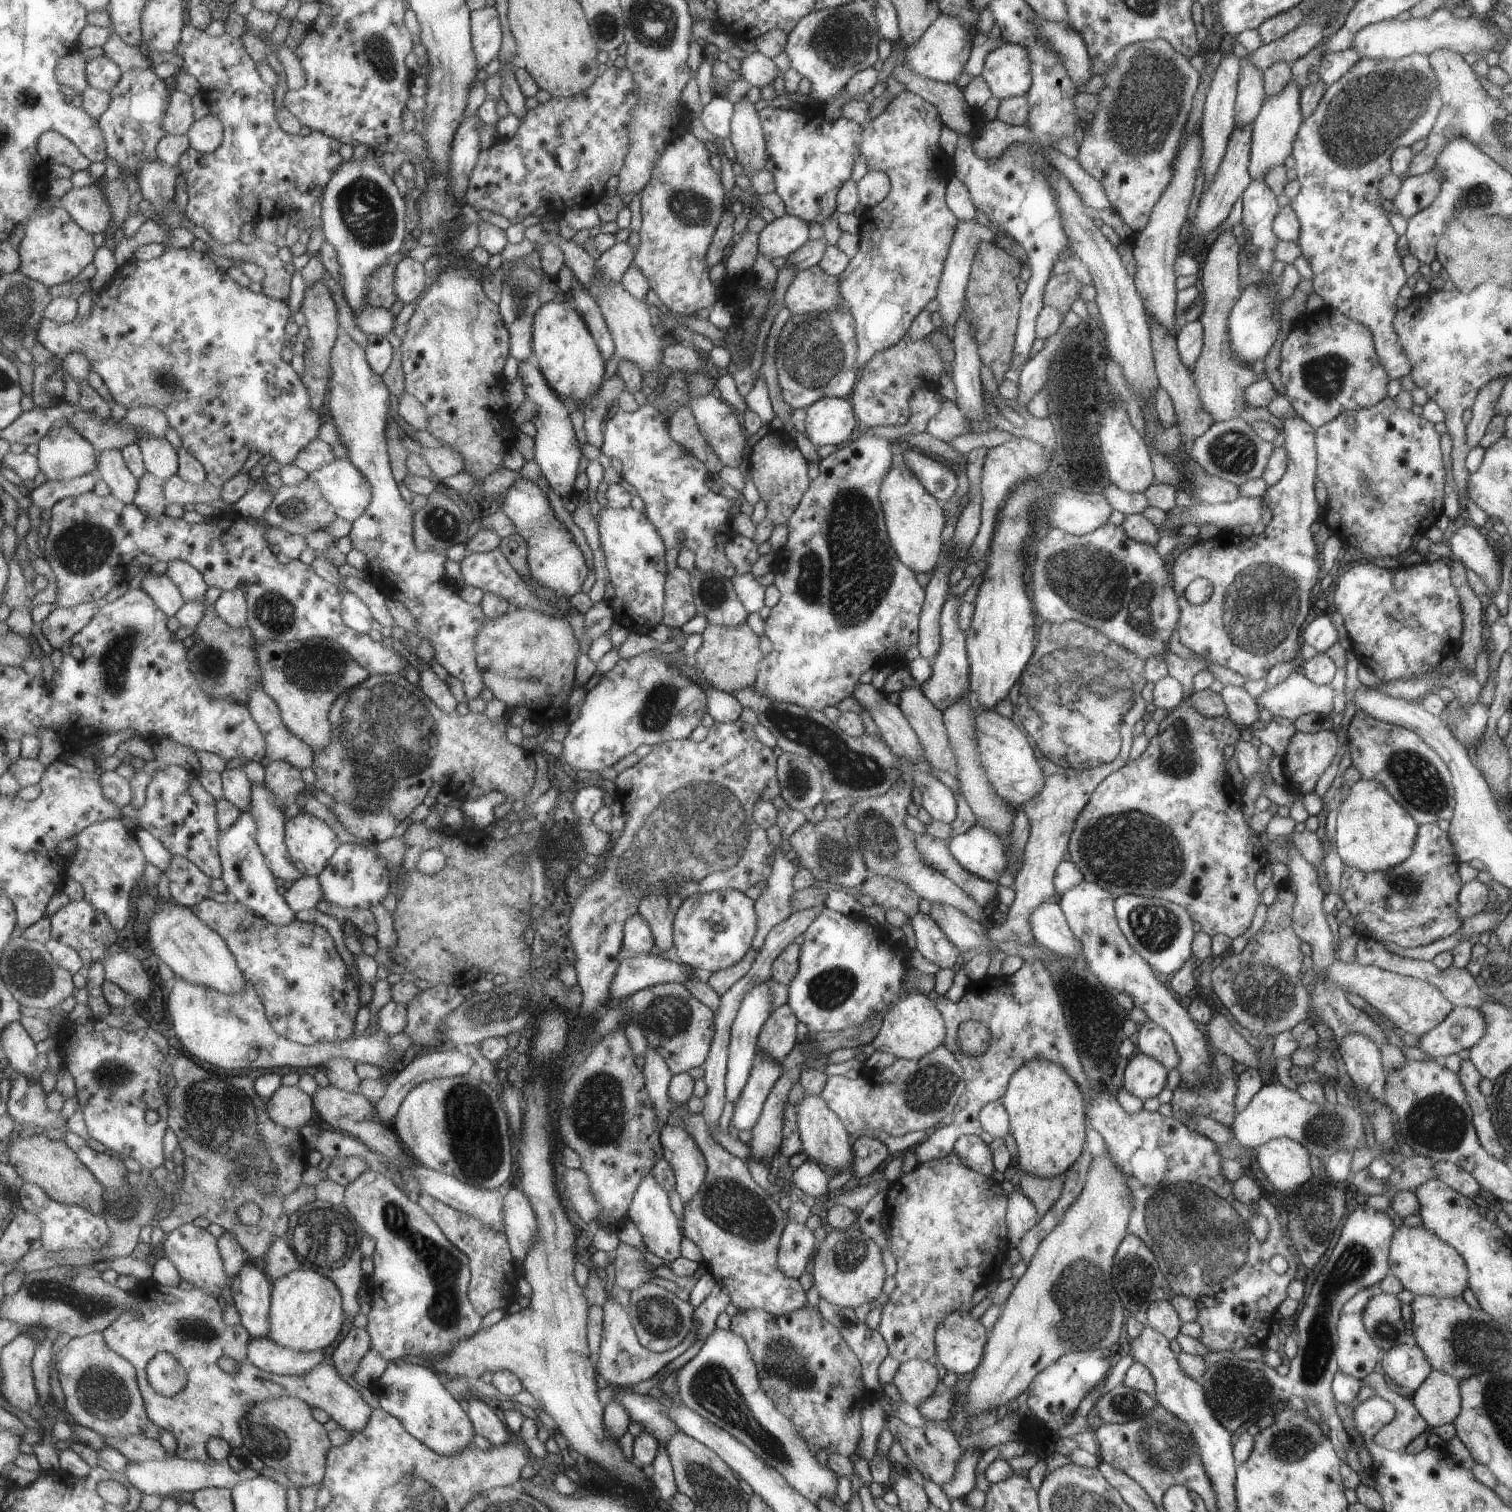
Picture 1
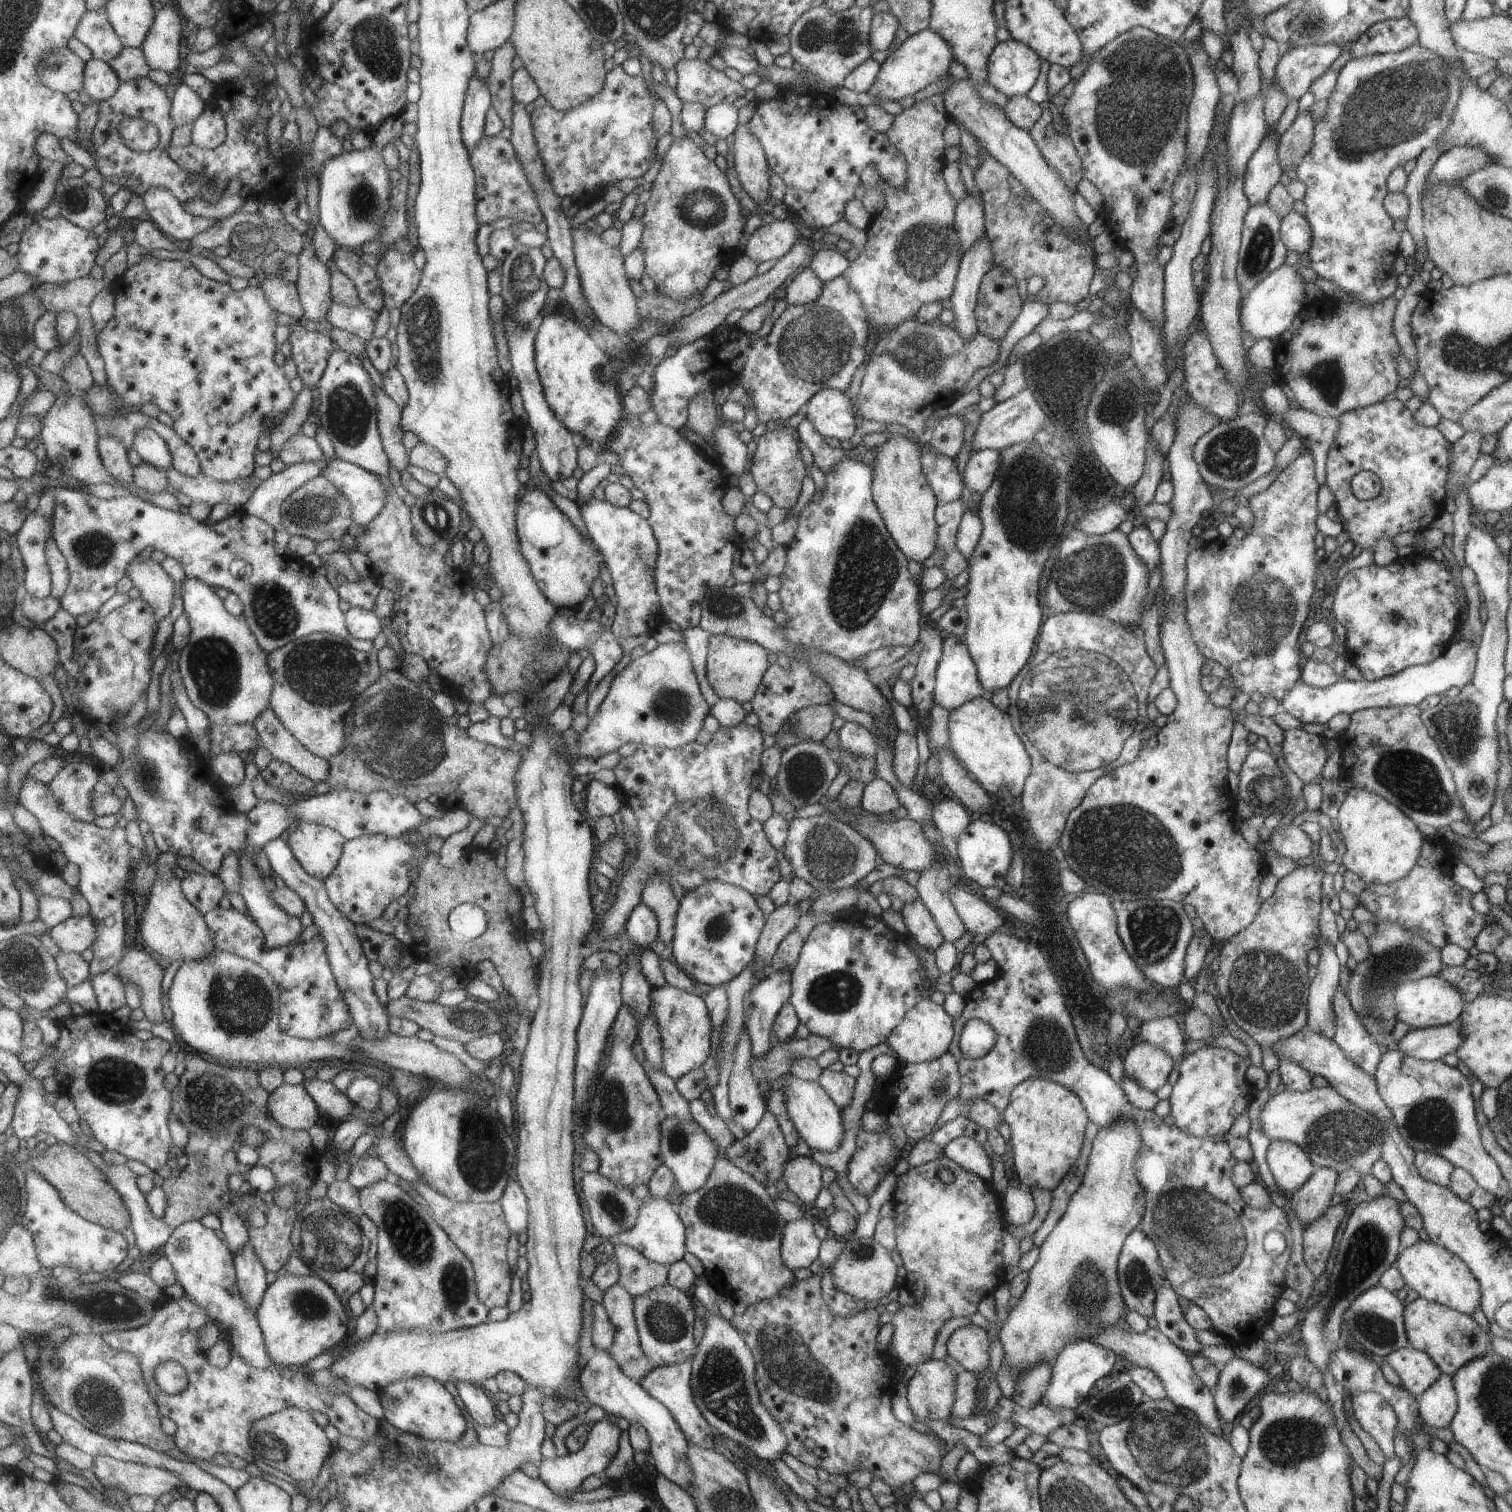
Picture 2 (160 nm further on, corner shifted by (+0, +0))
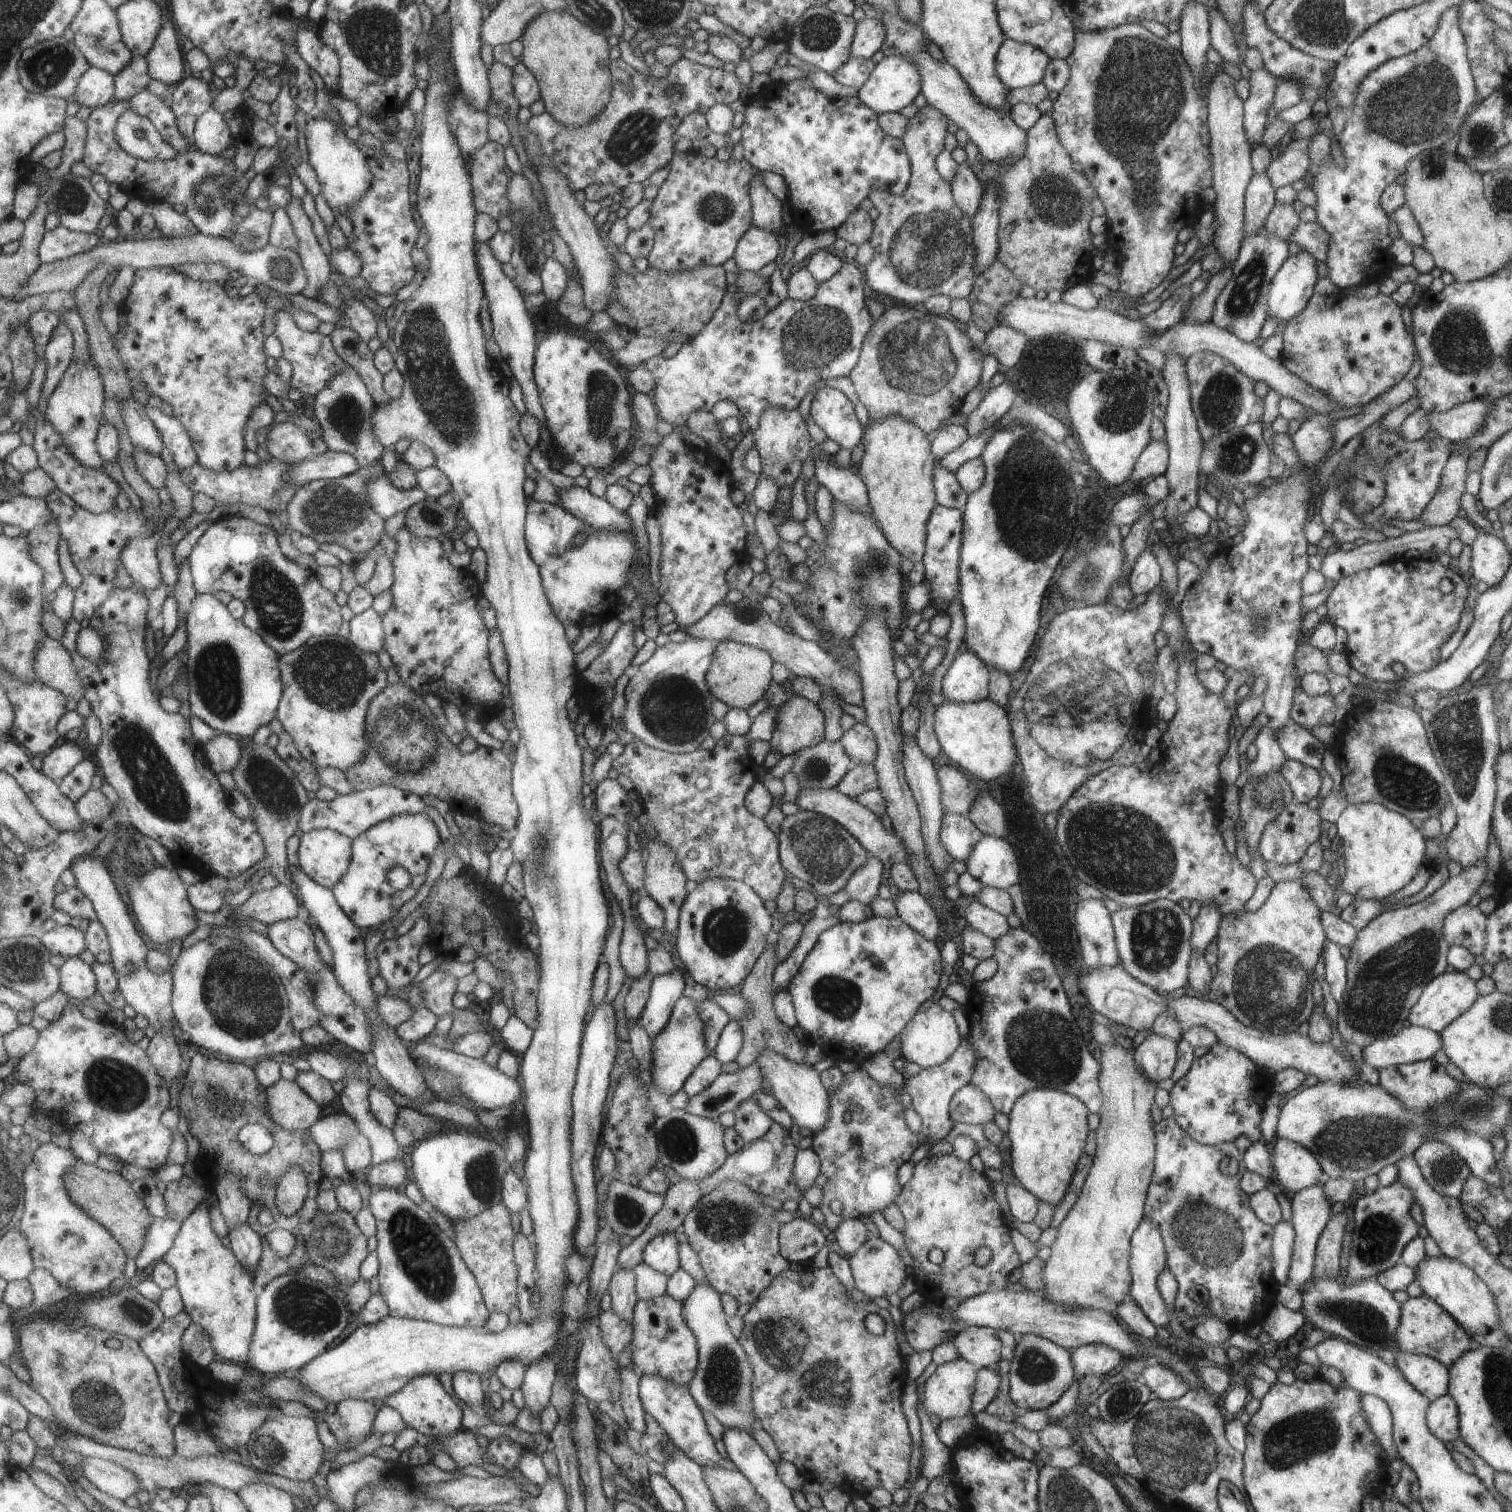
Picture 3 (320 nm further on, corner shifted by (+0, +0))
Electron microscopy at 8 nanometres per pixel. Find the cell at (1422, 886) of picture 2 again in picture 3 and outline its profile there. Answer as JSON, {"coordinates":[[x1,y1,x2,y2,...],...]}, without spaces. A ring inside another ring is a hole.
{"coordinates":[[1468,902,1449,911,1442,922,1444,939,1450,945,1466,948,1473,956,1482,955,1487,917]]}

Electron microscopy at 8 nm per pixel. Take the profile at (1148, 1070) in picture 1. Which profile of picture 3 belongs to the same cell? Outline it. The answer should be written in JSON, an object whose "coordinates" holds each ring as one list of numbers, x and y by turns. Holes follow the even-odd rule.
{"coordinates":[[1151,1033,1133,1048,1137,1068,1155,1084,1170,1078,1177,1058,1177,1041]]}

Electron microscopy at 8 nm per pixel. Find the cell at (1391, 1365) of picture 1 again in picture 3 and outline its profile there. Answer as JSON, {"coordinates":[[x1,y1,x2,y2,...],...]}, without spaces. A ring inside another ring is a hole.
{"coordinates":[[1397,1353,1395,1365,1405,1380,1427,1400,1448,1394,1448,1368,1427,1355]]}

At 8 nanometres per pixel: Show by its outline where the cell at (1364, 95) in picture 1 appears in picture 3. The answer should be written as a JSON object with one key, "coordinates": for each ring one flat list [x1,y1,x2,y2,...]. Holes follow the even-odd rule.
{"coordinates":[[1458,5,1452,6,1446,9,1441,15,1438,22,1437,30,1434,30,1433,36,1425,43,1423,46,1417,48,1413,52,1406,54,1402,57,1397,57,1394,59,1389,59,1387,62,1381,63,1376,66,1372,71,1369,71,1362,80,1358,83,1358,87,1355,95,1354,105,1347,111,1347,116,1344,122,1344,130,1337,140,1341,152,1345,158,1345,168,1341,170,1337,164,1334,163,1332,157,1331,161,1325,164,1319,164,1323,166,1313,165,1312,163,1308,166,1311,181,1306,181,1307,188,1314,190,1316,194,1316,203,1314,211,1316,212,1316,221,1326,233,1329,233,1328,242,1328,255,1326,258,1326,265,1328,268,1327,278,1331,279,1334,285,1337,285,1342,291,1350,286,1361,286,1367,285,1371,282,1380,283,1383,276,1387,276,1390,268,1395,264,1393,257,1388,253,1389,243,1392,241,1388,235,1388,224,1390,223,1390,218,1385,214,1385,211,1381,208,1379,204,1379,197,1383,189,1392,183,1397,176,1404,173,1406,169,1406,164,1408,160,1411,160,1416,154,1423,151,1428,151,1431,149,1440,149,1441,144,1445,144,1449,138,1451,138,1455,133,1460,130,1460,126,1464,122,1465,115,1469,106,1476,98,1474,78,1472,77,1470,71,1470,64,1466,55,1465,41,1463,40,1462,34,1459,31,1458,20,1457,20,1457,8]]}

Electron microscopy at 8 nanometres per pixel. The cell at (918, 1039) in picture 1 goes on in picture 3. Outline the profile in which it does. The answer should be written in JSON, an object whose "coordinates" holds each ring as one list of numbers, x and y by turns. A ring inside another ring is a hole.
{"coordinates":[[933,1003,924,1012,916,1012,900,1032,903,1058,909,1062,915,1062,921,1069,945,1062,958,1047,961,1039,953,1016,937,1003]]}

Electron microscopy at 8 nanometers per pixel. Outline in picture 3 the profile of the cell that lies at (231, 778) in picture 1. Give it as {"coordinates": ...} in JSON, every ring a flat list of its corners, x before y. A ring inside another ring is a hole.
{"coordinates":[[215,732,217,735,204,744,209,766,212,766,218,775,225,771,232,772,242,759,242,744,239,744,233,735,229,736,229,733]]}

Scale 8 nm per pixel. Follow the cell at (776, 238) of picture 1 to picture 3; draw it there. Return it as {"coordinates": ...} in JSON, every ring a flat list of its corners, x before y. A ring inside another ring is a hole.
{"coordinates":[[751,225,737,241,732,254,738,271,758,271,765,264,777,261,782,250,777,240,774,234]]}

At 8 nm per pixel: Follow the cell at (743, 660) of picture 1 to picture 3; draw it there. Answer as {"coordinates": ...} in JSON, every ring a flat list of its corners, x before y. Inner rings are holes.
{"coordinates":[[720,641,714,648,712,661,705,673,705,682,713,698,730,709,747,710,762,699,771,680,772,658,764,650,737,641]]}

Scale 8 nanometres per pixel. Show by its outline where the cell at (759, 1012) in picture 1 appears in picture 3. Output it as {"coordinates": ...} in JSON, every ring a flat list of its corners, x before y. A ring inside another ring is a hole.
{"coordinates":[[751,1098,743,1099,732,1112,734,1130,742,1138,743,1143,750,1143,752,1140,761,1138,772,1123,772,1120]]}

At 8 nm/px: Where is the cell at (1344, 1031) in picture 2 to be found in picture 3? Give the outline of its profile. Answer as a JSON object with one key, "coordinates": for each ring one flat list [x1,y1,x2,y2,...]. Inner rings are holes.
{"coordinates":[[1325,941,1322,946,1324,964,1324,979,1335,1001,1341,996,1346,983,1346,959,1341,956,1340,946,1331,941]]}

